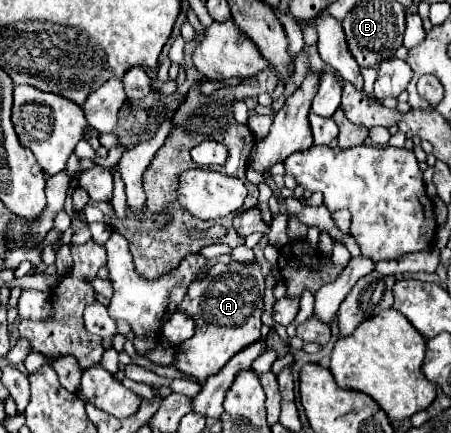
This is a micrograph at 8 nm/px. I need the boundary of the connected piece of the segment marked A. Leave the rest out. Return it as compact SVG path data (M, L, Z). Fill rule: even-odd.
M232 260L228 266L218 262L204 280L194 280L188 286L188 292L178 310L196 322L196 332L192 338L174 346L174 362L170 366L178 368L186 376L192 376L198 384L204 384L208 376L218 374L236 352L260 338L264 290L266 282L258 262L240 264Z

